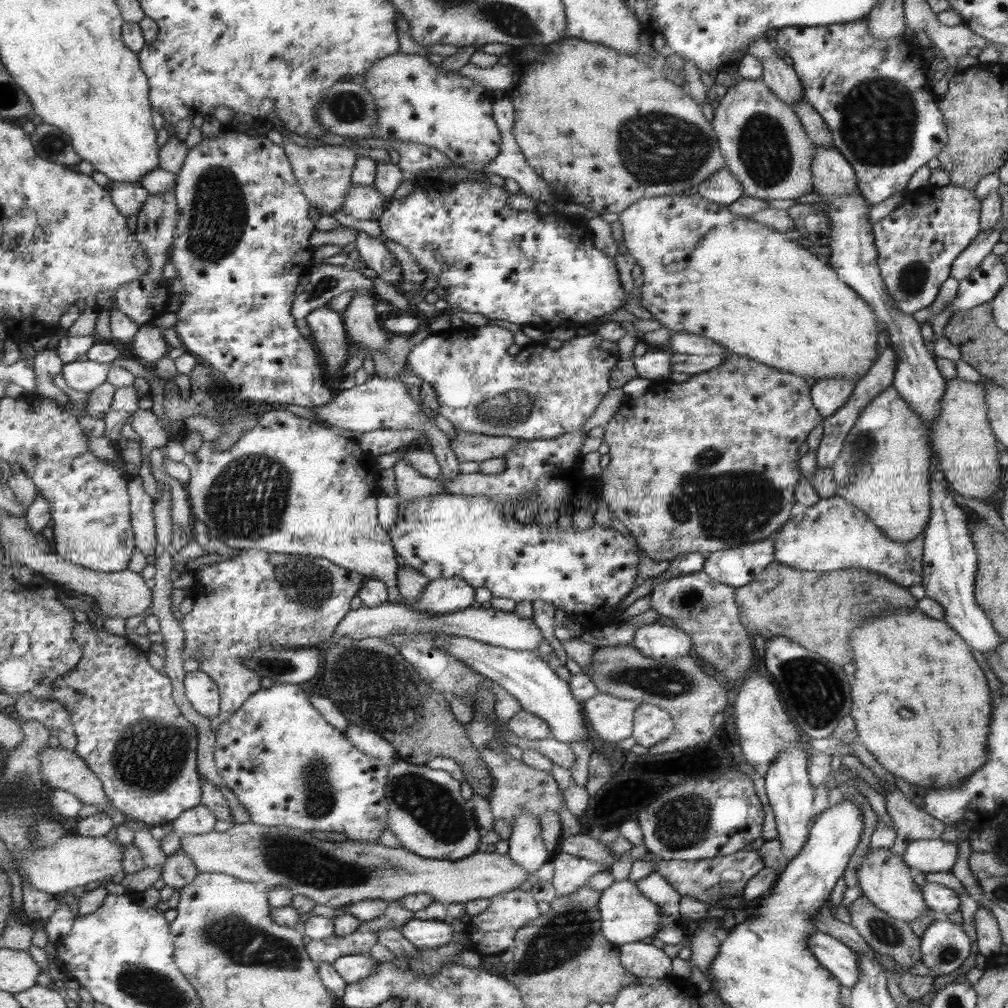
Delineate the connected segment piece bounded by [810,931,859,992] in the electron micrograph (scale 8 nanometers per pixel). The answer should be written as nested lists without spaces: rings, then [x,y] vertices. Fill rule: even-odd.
[[[822,931],[810,936],[812,955],[815,956],[837,979],[845,992],[859,979],[858,956],[841,940]]]

